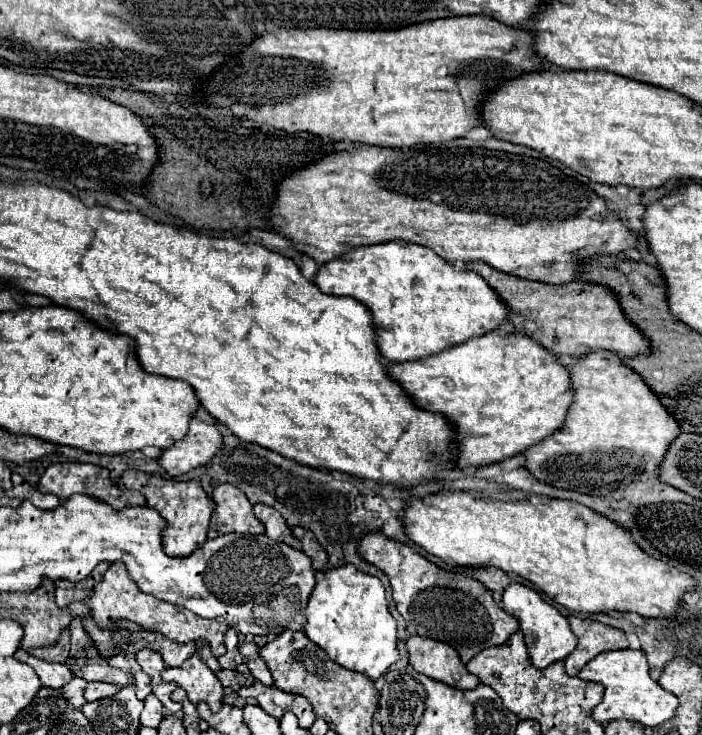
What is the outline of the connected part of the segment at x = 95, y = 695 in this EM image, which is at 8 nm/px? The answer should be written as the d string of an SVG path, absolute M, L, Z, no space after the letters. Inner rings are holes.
M94 681L94 683L88 683L86 687L86 701L98 701L98 699L106 699L106 697L112 697L114 693L118 693L118 685L112 685L112 683L102 683L102 681Z

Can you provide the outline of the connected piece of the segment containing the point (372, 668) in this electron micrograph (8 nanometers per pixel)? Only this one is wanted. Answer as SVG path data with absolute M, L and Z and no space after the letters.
M354 565L328 569L318 577L306 607L304 633L322 647L334 663L374 681L400 659L396 649L396 621L388 611L384 585L378 577L362 573Z

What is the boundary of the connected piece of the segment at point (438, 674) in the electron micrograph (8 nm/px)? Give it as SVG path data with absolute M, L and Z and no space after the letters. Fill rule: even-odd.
M414 635L406 641L406 649L410 653L410 665L418 673L458 689L474 689L480 683L478 677L466 671L458 653L446 643Z

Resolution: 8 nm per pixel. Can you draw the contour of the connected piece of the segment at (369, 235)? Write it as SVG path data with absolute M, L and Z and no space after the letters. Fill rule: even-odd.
M324 143L334 149L310 169L294 173L282 181L278 201L274 203L272 227L294 241L294 247L318 263L340 257L342 253L402 239L430 247L446 261L484 261L498 271L564 285L578 279L582 265L594 257L622 257L624 251L638 247L638 235L626 223L612 215L608 201L596 195L586 183L558 171L544 159L526 155L506 155L480 147L444 147L444 145L416 145L412 149L366 147L356 151L340 151L336 143Z

